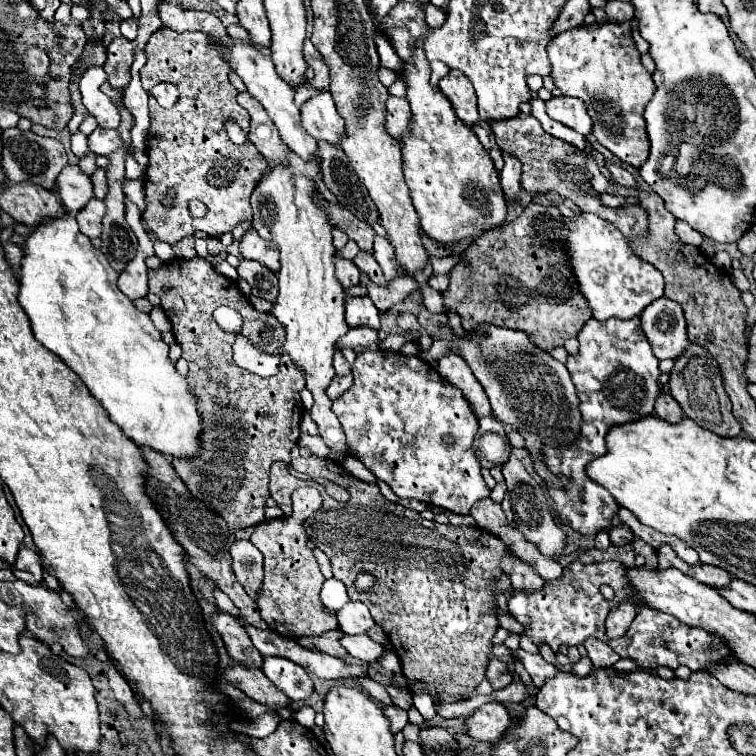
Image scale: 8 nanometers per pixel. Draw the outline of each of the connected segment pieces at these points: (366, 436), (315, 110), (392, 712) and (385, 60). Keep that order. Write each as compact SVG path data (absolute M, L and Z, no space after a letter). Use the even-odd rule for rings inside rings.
M364 350L356 356L356 362L352 366L352 374L354 374L354 384L342 394L338 396L334 402L332 402L332 412L338 416L344 432L346 432L346 440L348 440L348 448L352 452L354 458L358 458L360 462L364 462L364 466L376 476L380 478L382 482L386 482L392 492L400 498L416 498L420 502L426 502L428 506L440 506L448 512L454 512L454 514L470 514L470 506L482 498L488 498L490 496L490 488L486 486L482 474L480 474L480 462L472 450L472 440L478 432L478 418L474 416L470 404L466 402L464 394L454 386L450 384L448 380L444 380L428 362L424 362L422 358L418 356L406 356L406 354L400 354L400 352L390 352L390 350ZM444 436L452 436L454 438L454 444L446 444L444 442Z
M322 92L318 96L312 96L306 100L300 108L302 112L302 126L310 136L316 140L324 140L332 146L340 146L340 140L344 138L344 120L336 112L336 106L332 104L330 92Z
M384 706L384 714L388 716L388 720L392 722L390 724L390 730L396 734L396 732L400 732L406 724L408 724L408 714L406 714L406 710L402 710L402 708L398 708L398 706Z
M376 32L376 46L378 46L378 54L380 54L380 62L382 62L382 66L386 66L386 68L398 72L398 70L402 68L400 58L396 56L392 44L388 44L388 38L386 38L384 34L380 34L380 32Z

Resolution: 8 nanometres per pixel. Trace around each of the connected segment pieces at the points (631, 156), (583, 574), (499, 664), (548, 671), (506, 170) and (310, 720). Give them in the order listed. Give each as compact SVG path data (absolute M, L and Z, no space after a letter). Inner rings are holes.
M632 20L620 22L620 24L616 24L616 22L604 22L604 24L594 22L594 24L582 24L582 26L570 28L570 30L558 34L548 44L548 56L552 62L552 74L550 76L556 84L556 88L560 88L560 92L564 96L580 98L586 104L588 114L592 114L594 138L604 148L608 148L614 156L618 156L622 162L638 168L648 158L648 138L644 132L644 116L642 116L644 104L648 104L656 86L654 86L650 72L640 62L640 52L636 50L636 44L632 40Z
M572 562L564 568L564 574L556 580L548 580L542 590L536 592L510 592L508 596L508 610L510 614L524 626L524 634L536 644L548 644L554 654L560 648L580 646L586 638L598 638L606 644L612 640L606 636L606 616L608 612L618 606L628 596L628 582L624 576L624 568L620 562L602 562L602 564L582 564ZM608 584L616 598L606 600L600 594L600 586Z
M490 658L488 668L486 668L486 678L490 680L490 684L492 684L494 690L502 690L502 688L506 688L506 684L512 682L514 676L512 676L510 668L502 660Z
M522 648L510 650L510 654L512 654L514 660L524 664L524 668L532 676L532 682L534 682L536 688L540 688L548 678L552 678L556 674L556 668L552 664L548 664L540 654L530 654L530 652L524 652Z
M502 152L502 156L504 156L504 168L500 172L502 188L504 188L504 194L514 200L520 192L520 174L522 174L520 168L522 168L522 164L518 158L514 158L508 152Z
M304 706L304 708L300 708L298 712L296 712L296 722L298 724L302 724L304 728L314 728L314 716L316 716L316 712L310 708L310 706Z

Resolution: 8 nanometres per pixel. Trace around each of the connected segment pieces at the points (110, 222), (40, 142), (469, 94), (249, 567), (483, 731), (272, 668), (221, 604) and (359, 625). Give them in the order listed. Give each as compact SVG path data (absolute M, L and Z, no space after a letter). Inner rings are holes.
M102 86L102 90L110 96L110 100L114 102L114 106L116 106L118 112L120 112L120 126L118 126L116 130L120 132L122 146L120 146L116 152L108 154L108 160L110 160L110 164L108 164L108 168L106 168L108 194L106 194L106 198L104 198L104 202L106 202L106 214L104 214L104 218L102 218L102 236L100 236L102 248L100 248L100 250L104 252L104 256L106 256L110 262L130 262L130 260L136 256L138 240L136 240L134 232L130 230L130 226L126 224L126 218L124 218L124 188L120 186L120 180L124 180L124 162L126 162L126 152L128 152L128 148L130 148L130 142L132 142L132 140L130 140L130 130L134 128L134 118L132 118L132 114L126 110L126 106L124 106L124 102L122 102L122 92L114 90L112 86Z
M8 128L2 132L2 140L4 140L4 150L2 150L2 166L6 170L6 176L10 180L10 184L18 184L18 182L34 182L46 190L54 190L56 186L56 176L62 172L64 164L68 162L64 146L54 140L54 138L42 138L36 136L34 132L22 132L18 128Z
M450 70L440 82L438 88L444 92L444 96L452 102L458 118L466 124L466 126L474 126L480 122L478 118L478 110L476 110L476 94L474 88L470 84L470 80L458 72L458 70Z
M238 540L232 544L232 568L236 578L244 586L246 594L256 600L264 572L262 572L262 556L260 550L254 548L250 540Z
M484 704L474 710L466 722L466 734L478 742L496 742L512 726L512 716L504 704Z
M268 656L264 658L262 672L272 680L272 684L282 690L290 700L306 700L314 692L314 684L308 676L308 672L286 658Z
M214 590L214 596L216 596L216 606L222 610L222 612L228 612L232 616L236 616L236 620L240 620L240 614L238 614L238 608L220 592L220 590Z
M348 602L342 606L338 612L338 622L344 634L366 634L374 626L372 616L362 602Z

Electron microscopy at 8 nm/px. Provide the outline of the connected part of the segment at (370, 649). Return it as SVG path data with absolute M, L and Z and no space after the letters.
M342 636L342 646L362 662L376 662L384 654L384 648L368 636Z

